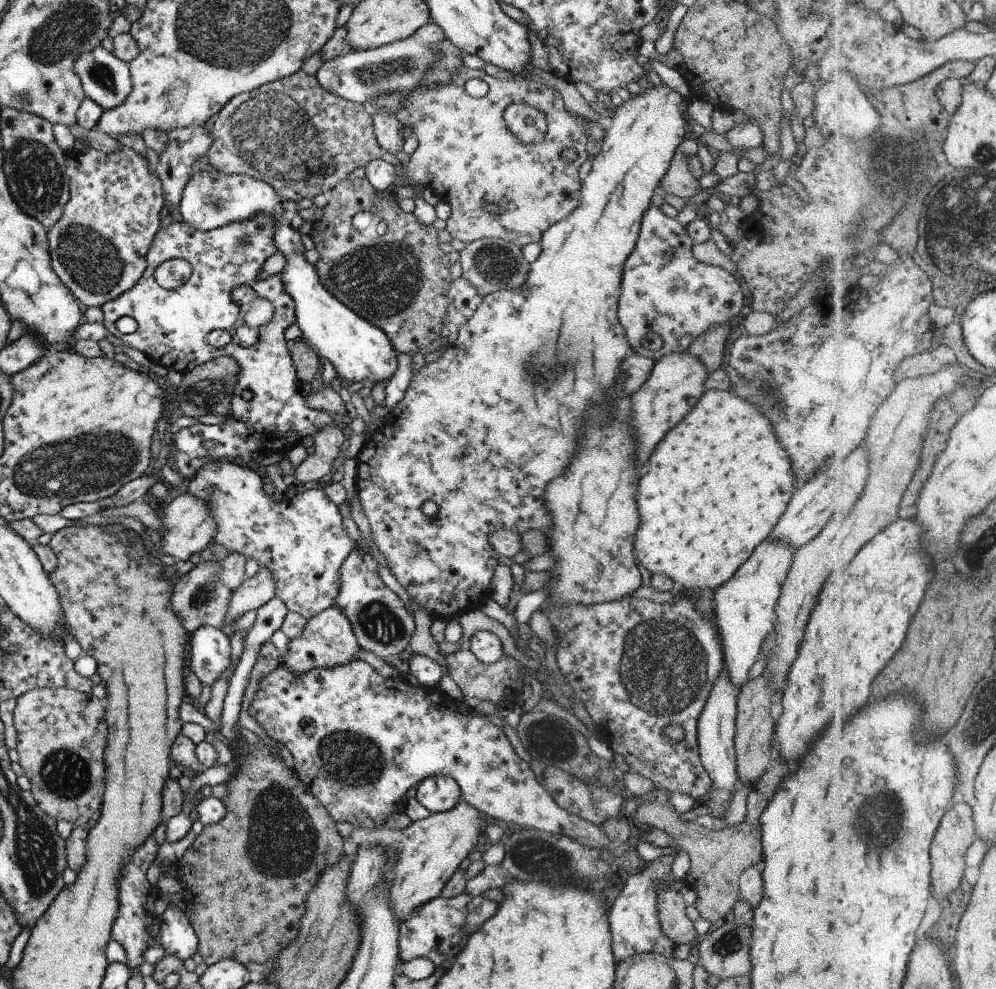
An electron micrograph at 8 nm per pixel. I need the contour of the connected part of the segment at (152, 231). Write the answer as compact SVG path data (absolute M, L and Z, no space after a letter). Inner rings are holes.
M119 145L116 151L104 153L95 149L89 149L88 152L74 152L68 150L65 152L65 174L69 179L68 199L63 205L60 219L46 230L46 241L48 244L48 253L50 256L50 265L57 278L65 285L70 294L74 296L82 309L99 307L107 301L116 299L120 294L128 291L140 279L146 267L146 252L149 245L156 235L159 226L159 210L164 205L162 195L162 184L156 174L150 171L150 164L145 157L135 153L130 147Z

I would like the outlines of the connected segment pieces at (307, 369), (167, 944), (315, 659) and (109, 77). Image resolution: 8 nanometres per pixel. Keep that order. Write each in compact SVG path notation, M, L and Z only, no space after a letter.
M302 338L286 341L286 345L302 387L308 387L313 382L317 370L321 368L321 359L314 349Z
M169 906L158 914L159 926L158 938L159 946L163 948L165 954L174 956L179 960L187 960L195 954L198 947L198 940L186 912Z
M333 606L306 619L299 636L289 639L287 650L280 655L280 664L293 675L304 675L312 669L330 669L358 658L357 644L349 621Z
M101 46L81 53L73 63L73 68L79 77L84 95L103 111L119 106L130 93L132 84L127 63L115 58Z

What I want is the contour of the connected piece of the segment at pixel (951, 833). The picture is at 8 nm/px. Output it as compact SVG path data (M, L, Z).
M964 802L954 803L947 810L947 814L941 818L937 834L935 834L935 838L931 842L931 848L929 848L929 856L931 856L931 889L935 894L935 898L940 900L950 898L950 896L953 896L953 892L961 886L963 874L965 874L963 870L967 866L967 852L977 838L974 807L968 806Z

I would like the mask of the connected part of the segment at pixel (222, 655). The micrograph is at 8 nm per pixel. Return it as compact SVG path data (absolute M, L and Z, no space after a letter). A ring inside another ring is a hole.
M212 626L197 627L190 635L186 667L201 685L211 686L229 665L229 639L225 631Z

